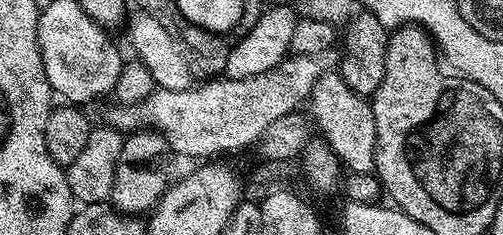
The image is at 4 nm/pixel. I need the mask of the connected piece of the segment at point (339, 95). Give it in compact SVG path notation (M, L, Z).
M327 69L312 85L308 108L314 114L313 122L318 122L321 138L334 150L334 156L347 172L370 173L374 169L376 153L376 121L371 100L364 95L357 95L342 80L337 70Z

